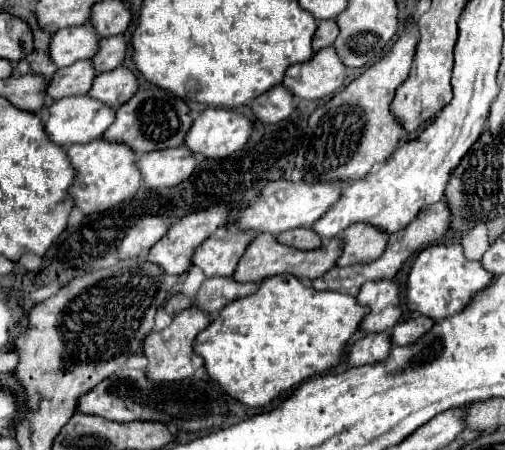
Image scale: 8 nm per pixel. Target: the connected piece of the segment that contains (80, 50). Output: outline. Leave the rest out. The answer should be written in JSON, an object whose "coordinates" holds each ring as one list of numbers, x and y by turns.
{"coordinates":[[91,24,63,28,55,32,49,42,51,62,57,68,65,68,79,60,87,60,87,58,75,58,75,56,93,56,97,52,97,42,99,42,99,36,91,28]]}

